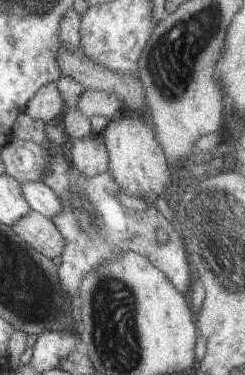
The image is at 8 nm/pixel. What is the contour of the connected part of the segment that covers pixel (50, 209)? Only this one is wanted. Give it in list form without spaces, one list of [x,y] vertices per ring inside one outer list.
[[[41,181],[24,182],[21,190],[31,211],[51,219],[61,210],[61,201],[57,193]]]

